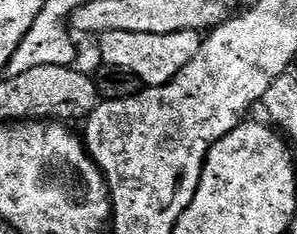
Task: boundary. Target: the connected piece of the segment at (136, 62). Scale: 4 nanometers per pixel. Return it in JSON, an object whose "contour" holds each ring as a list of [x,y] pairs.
{"contour":[[[111,31],[99,36],[100,59],[108,67],[117,67],[120,71],[129,71],[136,79],[141,79],[144,87],[157,87],[166,85],[194,57],[198,57],[198,51],[202,42],[201,32],[183,31],[182,33],[118,33]]]}

